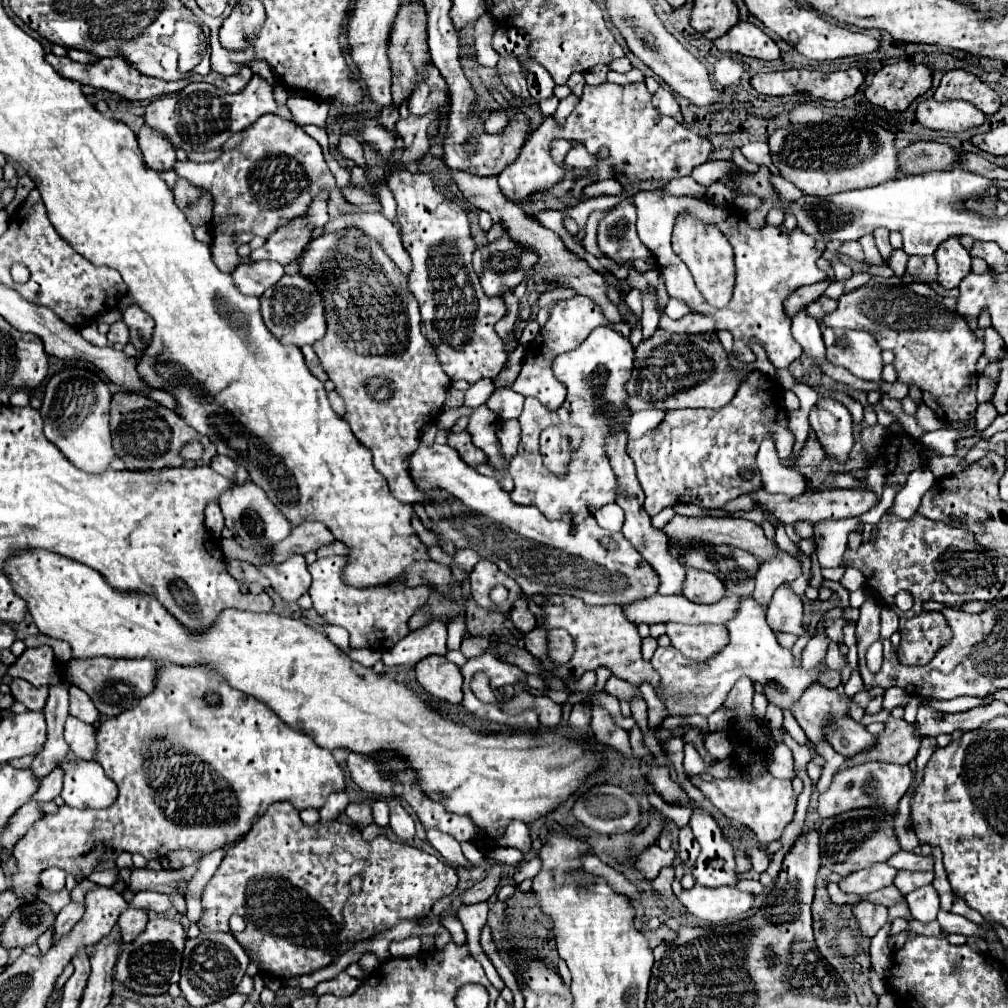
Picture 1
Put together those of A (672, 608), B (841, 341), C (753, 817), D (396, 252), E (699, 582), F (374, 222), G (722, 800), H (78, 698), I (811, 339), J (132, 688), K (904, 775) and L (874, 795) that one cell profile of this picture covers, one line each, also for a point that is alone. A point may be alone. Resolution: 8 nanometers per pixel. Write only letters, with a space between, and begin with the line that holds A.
A
B
C G
D F
E
H
I
J
K L

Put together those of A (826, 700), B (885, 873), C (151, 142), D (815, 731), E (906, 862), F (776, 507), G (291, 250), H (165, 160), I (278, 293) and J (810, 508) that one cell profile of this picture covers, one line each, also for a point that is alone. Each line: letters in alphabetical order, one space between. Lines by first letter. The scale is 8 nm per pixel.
A D
B
C H
E
F J
G
I

